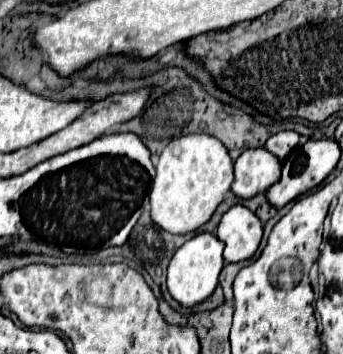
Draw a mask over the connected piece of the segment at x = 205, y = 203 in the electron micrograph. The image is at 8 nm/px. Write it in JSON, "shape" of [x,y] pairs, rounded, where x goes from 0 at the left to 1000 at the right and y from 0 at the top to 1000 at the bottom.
{"shape":[[[569,373],[504,390],[458,452],[458,492],[440,531],[440,616],[499,661],[545,661],[592,638],[650,571],[685,508],[679,452],[656,407],[615,379]]]}

